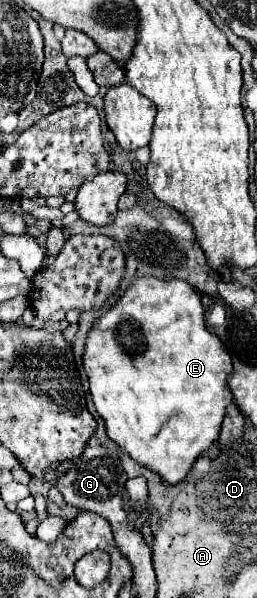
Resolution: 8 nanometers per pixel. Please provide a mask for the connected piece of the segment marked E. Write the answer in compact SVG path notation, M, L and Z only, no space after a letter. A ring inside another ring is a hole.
M135 279L125 295L89 331L83 367L89 377L95 409L105 419L109 439L127 451L135 463L159 473L169 485L183 481L197 457L219 439L225 409L233 403L227 383L227 377L233 373L231 357L221 339L207 329L201 295L181 279Z

